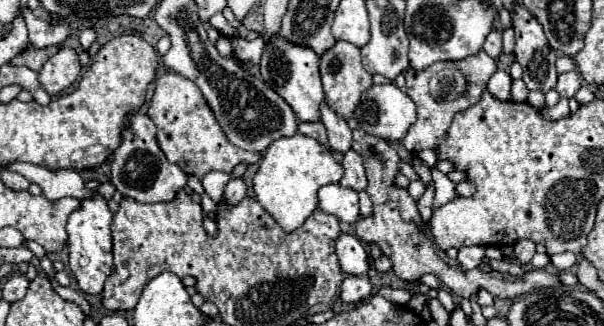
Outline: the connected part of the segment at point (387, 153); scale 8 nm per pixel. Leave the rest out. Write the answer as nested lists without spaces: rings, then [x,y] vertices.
[[[361,129],[353,131],[353,141],[359,145],[353,149],[363,159],[367,179],[369,179],[367,193],[373,201],[373,213],[357,221],[355,233],[365,243],[369,243],[369,241],[377,243],[381,247],[381,251],[391,257],[393,271],[397,273],[399,279],[417,281],[421,275],[433,273],[441,283],[445,283],[451,291],[459,293],[465,299],[469,299],[471,293],[475,293],[477,289],[487,289],[491,295],[495,295],[499,299],[513,299],[513,297],[525,295],[533,289],[547,289],[547,287],[561,287],[563,285],[559,275],[553,271],[547,271],[547,269],[533,269],[533,271],[527,271],[523,277],[513,277],[513,275],[505,275],[499,271],[481,273],[479,269],[473,269],[469,273],[461,271],[461,267],[457,267],[455,259],[447,257],[447,253],[443,249],[439,249],[437,243],[433,243],[433,235],[429,231],[429,225],[421,219],[417,203],[407,193],[407,189],[395,185],[397,163],[399,163],[397,151],[393,147],[389,147],[387,141],[373,137],[373,135],[367,135]]]

